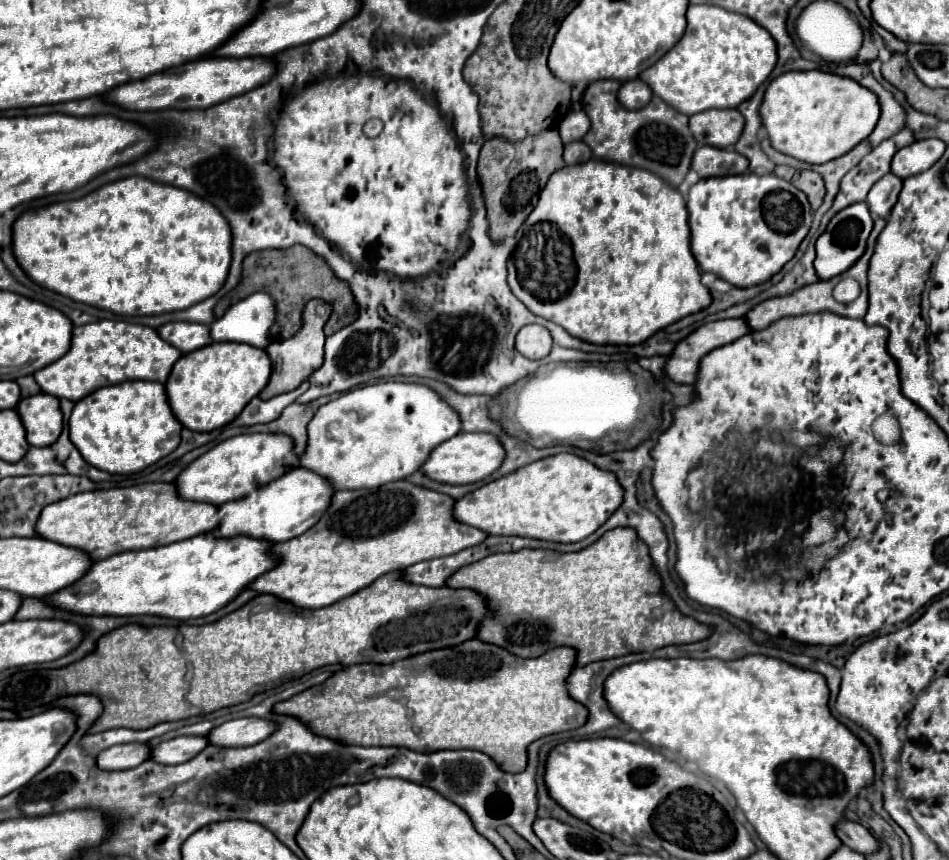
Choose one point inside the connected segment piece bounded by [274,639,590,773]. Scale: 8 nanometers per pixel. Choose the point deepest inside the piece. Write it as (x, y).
(474, 695)

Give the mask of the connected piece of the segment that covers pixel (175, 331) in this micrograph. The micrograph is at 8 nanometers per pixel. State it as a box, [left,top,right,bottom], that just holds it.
[158,321,212,353]

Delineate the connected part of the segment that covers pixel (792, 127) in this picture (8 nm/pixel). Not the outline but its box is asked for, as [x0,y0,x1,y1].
[760,71,880,163]

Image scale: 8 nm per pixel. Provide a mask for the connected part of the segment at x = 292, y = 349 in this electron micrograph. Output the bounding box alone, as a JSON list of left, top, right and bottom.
[258,299,332,399]

